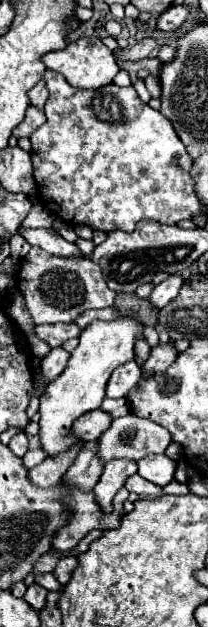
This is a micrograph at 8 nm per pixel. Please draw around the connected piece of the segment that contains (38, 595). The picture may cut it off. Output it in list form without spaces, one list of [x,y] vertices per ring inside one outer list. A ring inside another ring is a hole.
[[[34,582],[34,584],[28,586],[28,590],[26,590],[26,594],[24,594],[24,600],[26,600],[34,610],[42,610],[44,604],[46,604],[46,594],[48,594],[48,590]]]

